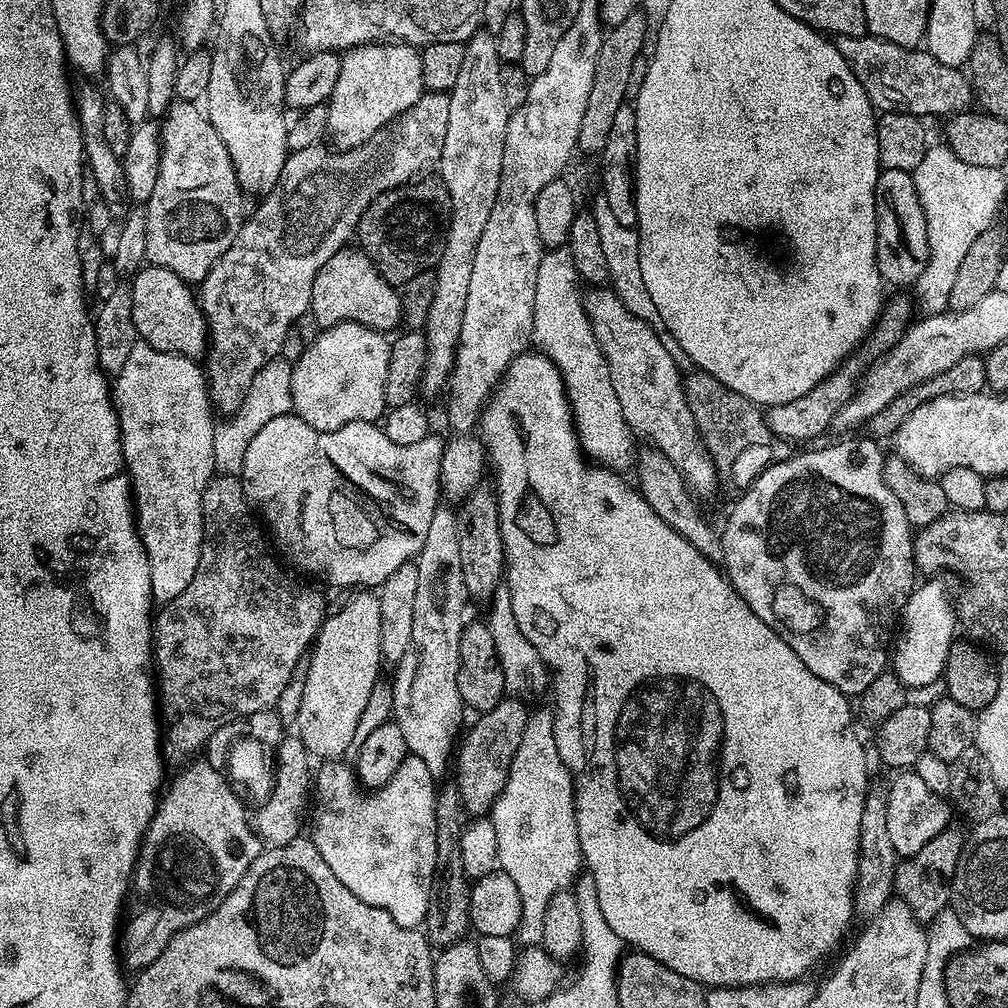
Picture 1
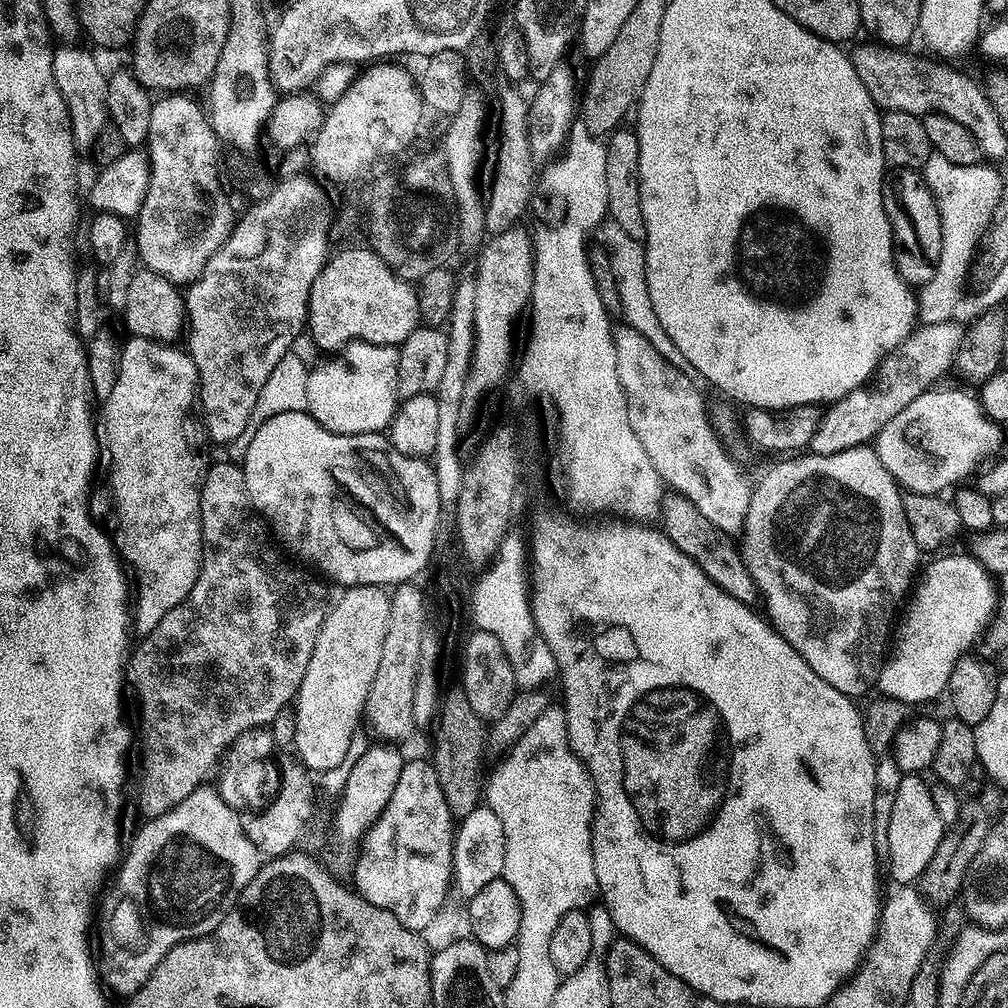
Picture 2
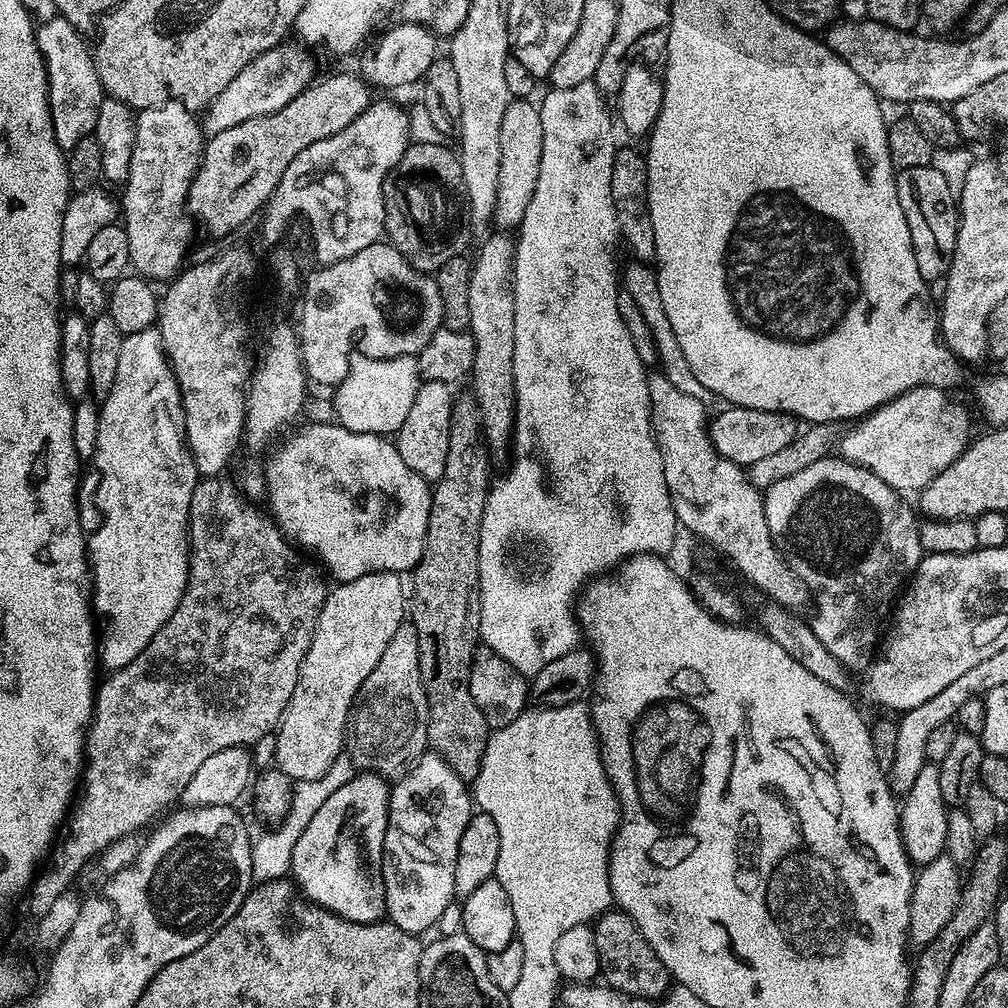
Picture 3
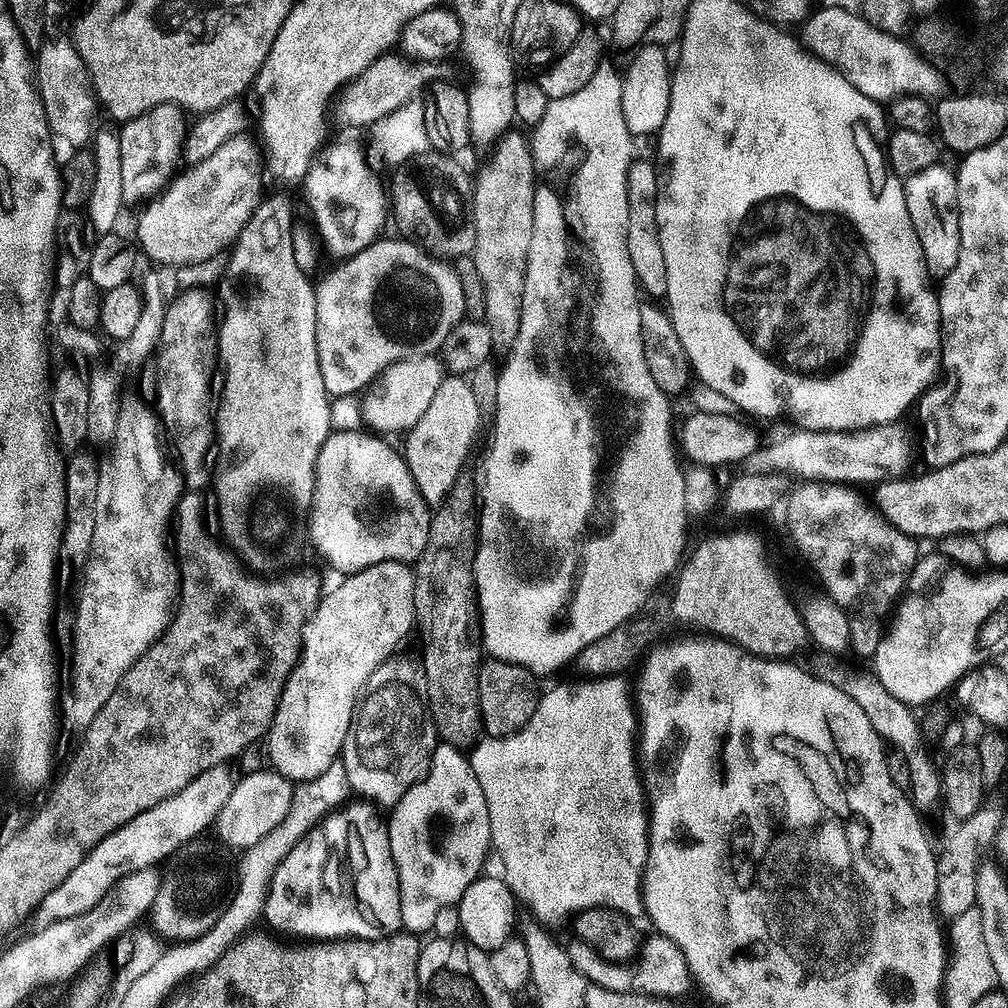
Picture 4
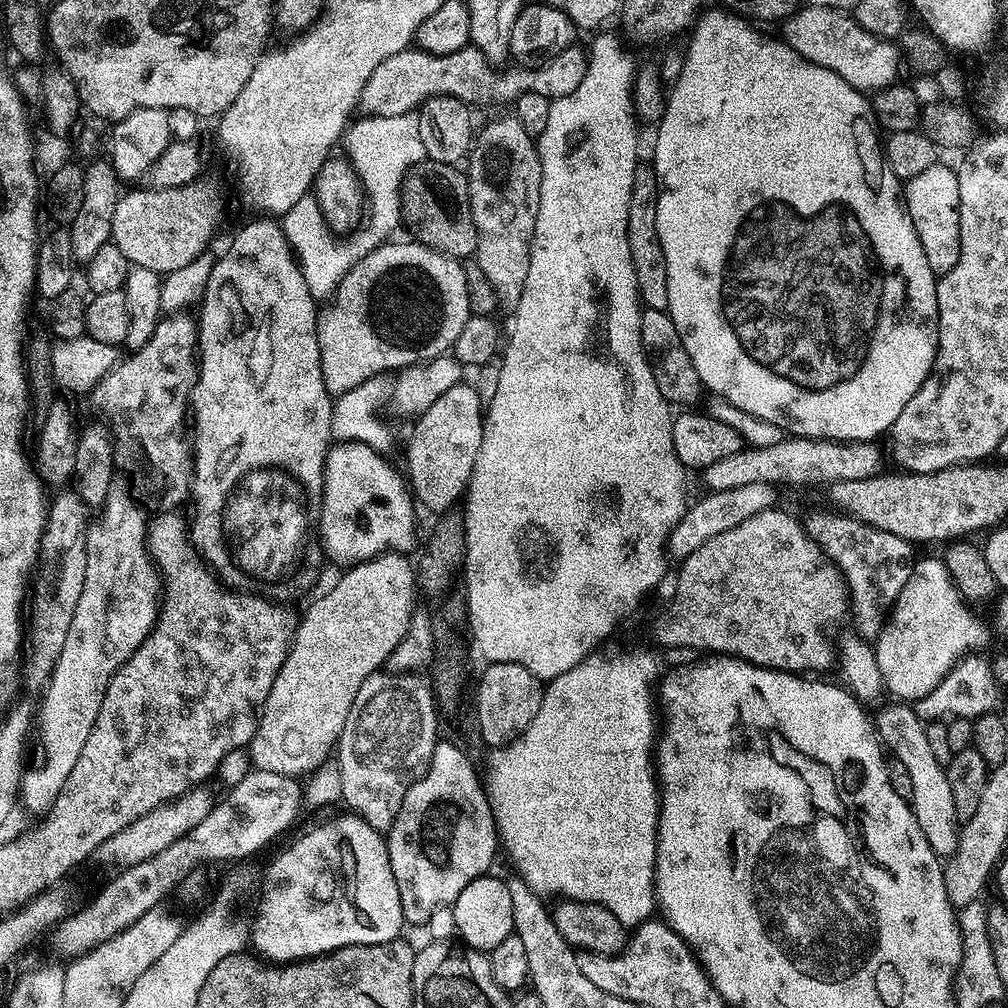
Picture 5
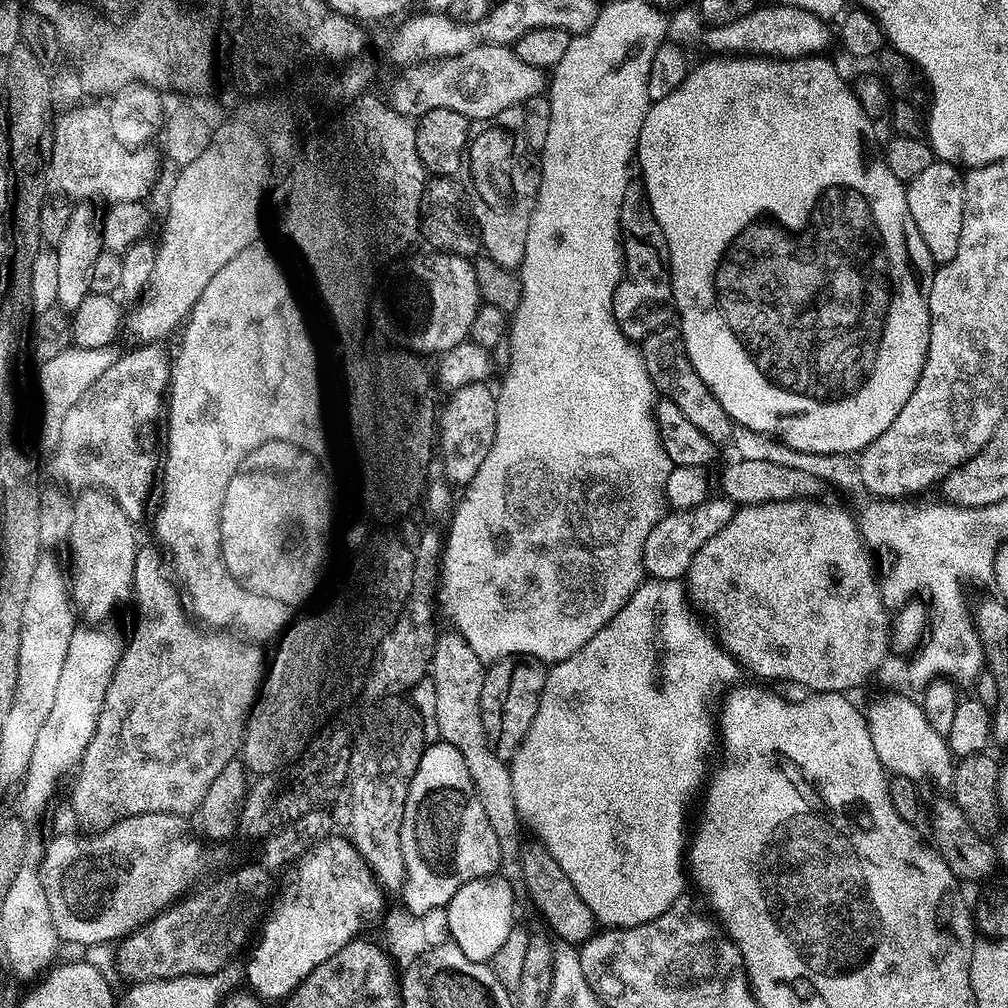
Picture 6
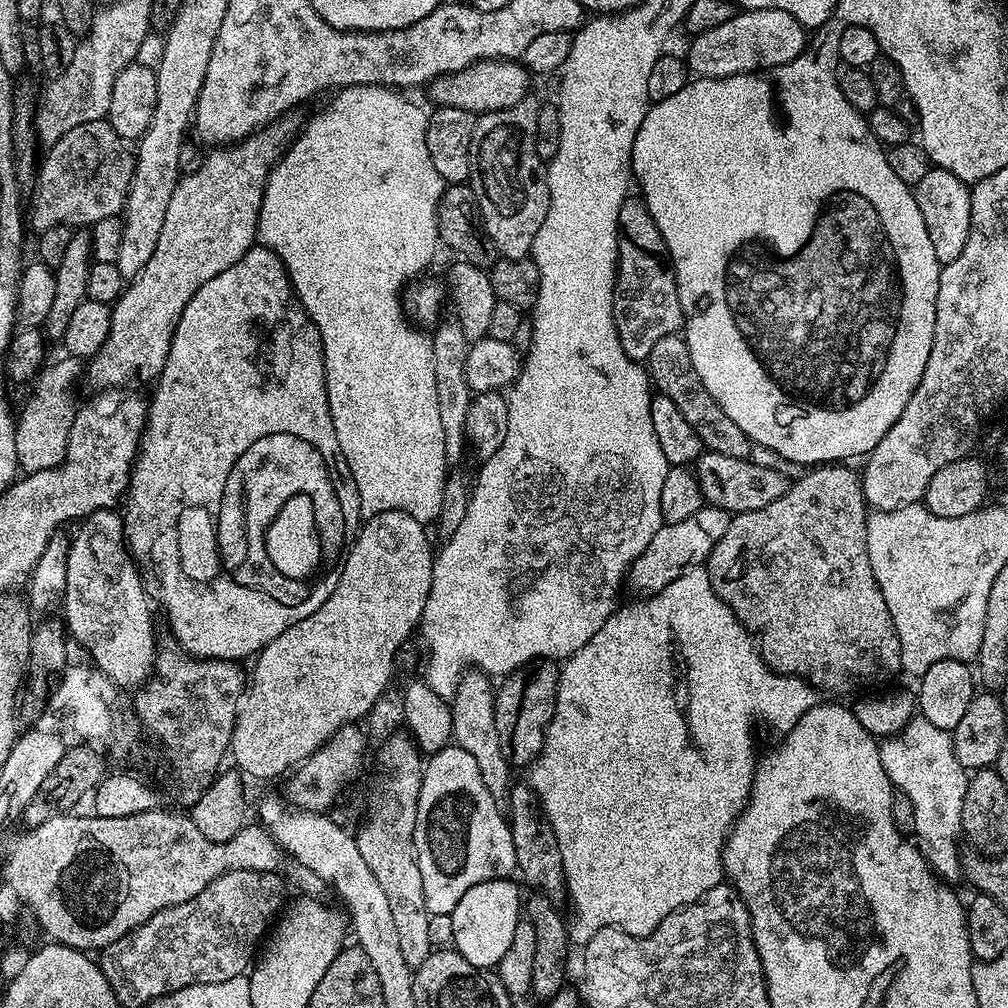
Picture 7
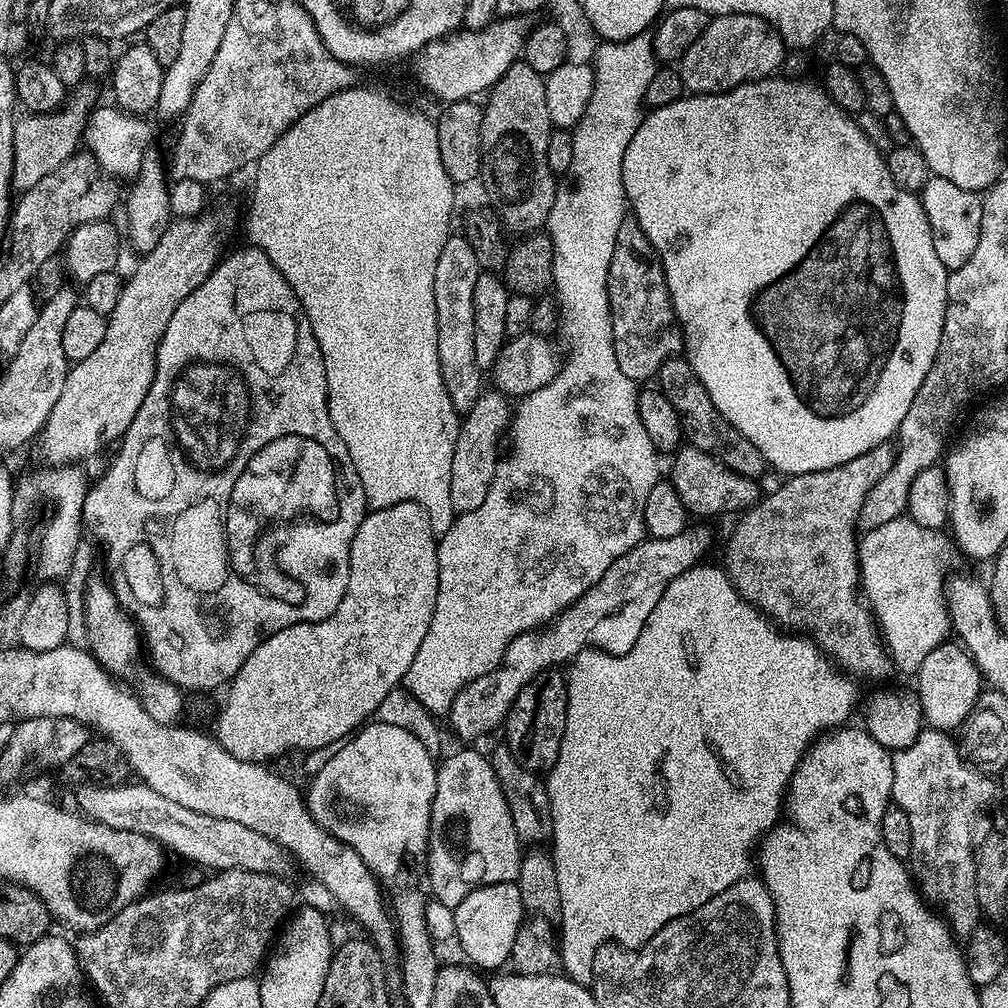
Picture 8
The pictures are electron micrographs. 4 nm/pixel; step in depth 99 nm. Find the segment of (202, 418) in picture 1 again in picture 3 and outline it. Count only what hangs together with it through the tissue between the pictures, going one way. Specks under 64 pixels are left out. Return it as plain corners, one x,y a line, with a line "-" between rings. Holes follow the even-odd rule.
159,327
124,337
114,384
99,405
99,414
94,468
101,474
96,496
101,525
90,533
86,543
90,599
95,615
105,620
98,636
98,660
108,670
115,670
130,666
150,646
150,638
174,614
188,585
188,515
198,473
184,439
180,387
164,352

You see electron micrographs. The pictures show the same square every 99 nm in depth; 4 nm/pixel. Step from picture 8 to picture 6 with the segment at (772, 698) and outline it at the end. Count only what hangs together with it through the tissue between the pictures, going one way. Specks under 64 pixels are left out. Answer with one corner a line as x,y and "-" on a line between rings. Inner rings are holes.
645,579
638,590
626,602
622,610
600,630
598,634
565,660
548,668
546,686
538,702
538,714
530,722
530,730
518,750
512,755
510,767
514,782
514,802
516,812
520,815
523,827
533,832
535,839
543,844
544,849
556,859
558,866
566,870
570,882
582,894
582,902
590,906
601,925
609,929
633,928
639,924
658,918
672,903
681,899
686,884
686,828
684,832
684,815
688,812
688,803
692,795
705,783
704,759
712,748
714,740
714,716
708,713
707,700
723,684
731,685
738,673
738,665
719,643
700,626
701,621
694,615
686,599
686,588
680,580

